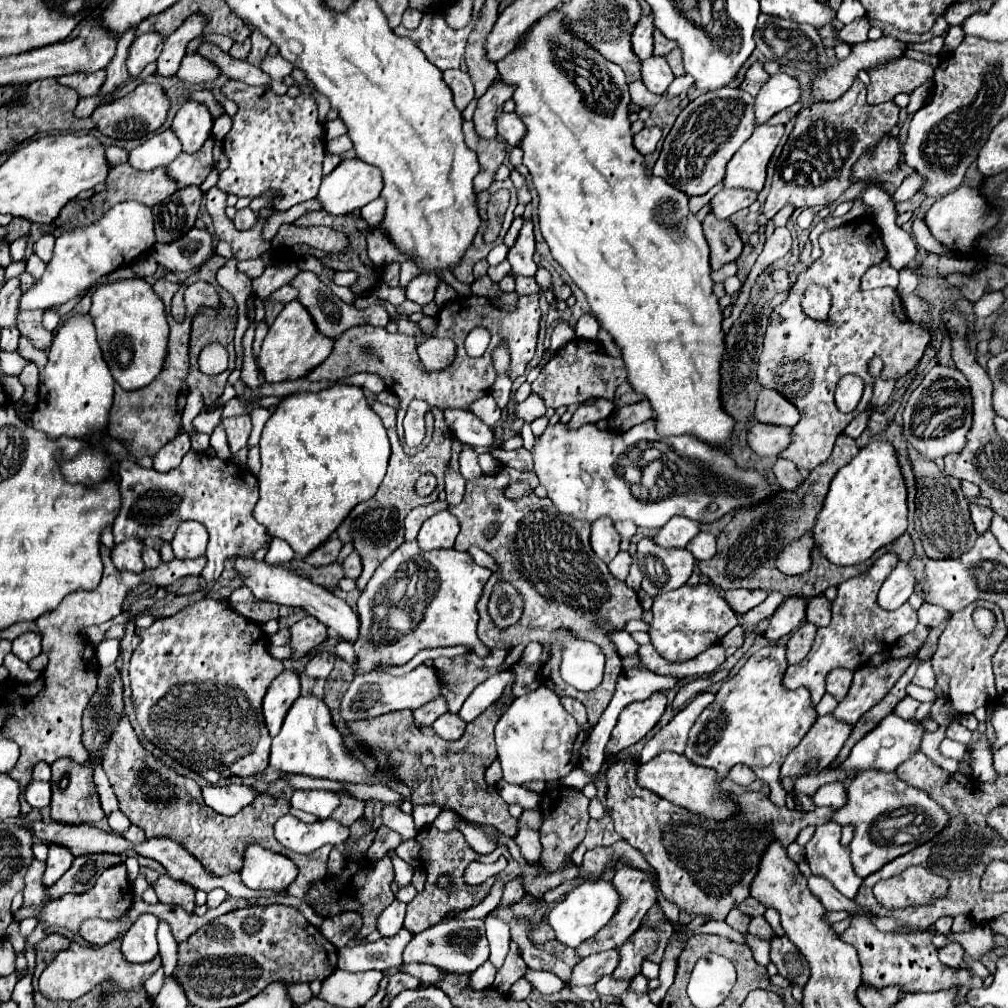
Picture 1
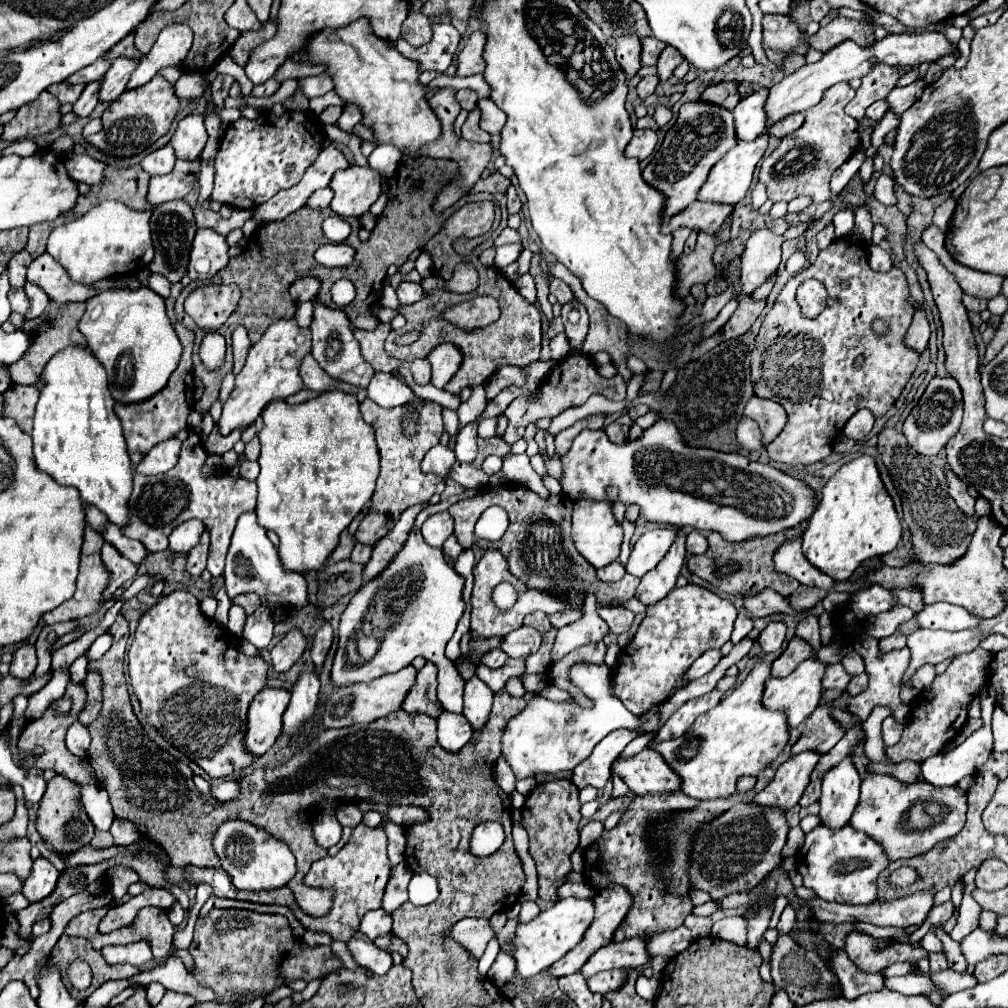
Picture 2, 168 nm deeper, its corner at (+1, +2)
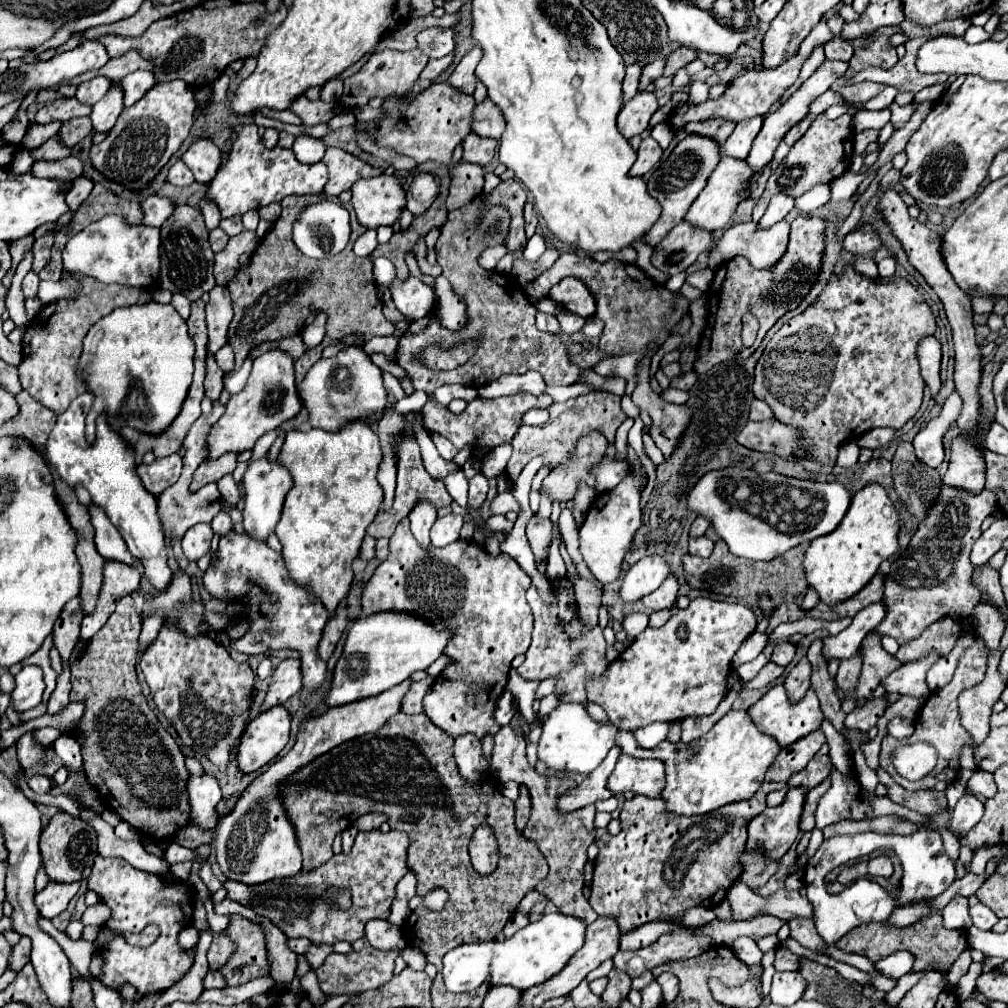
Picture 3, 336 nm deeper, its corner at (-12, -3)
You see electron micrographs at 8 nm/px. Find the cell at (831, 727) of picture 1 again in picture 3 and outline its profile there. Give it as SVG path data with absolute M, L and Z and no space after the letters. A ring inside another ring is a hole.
M802 785L792 787L778 807L766 807L760 815L756 815L748 823L748 847L780 859L798 837L806 793L808 789Z

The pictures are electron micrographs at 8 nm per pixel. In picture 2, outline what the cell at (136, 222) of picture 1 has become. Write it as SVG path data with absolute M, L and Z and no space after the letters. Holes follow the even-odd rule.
M115 200L101 202L81 218L57 226L49 236L47 252L59 260L75 282L81 284L95 284L103 278L137 274L153 260L149 218L151 210L135 212Z

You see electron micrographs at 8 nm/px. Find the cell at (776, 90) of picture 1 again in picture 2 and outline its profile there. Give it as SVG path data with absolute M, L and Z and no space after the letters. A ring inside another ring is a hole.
M769 90L753 92L747 100L741 100L735 110L735 138L737 140L755 140L765 128L765 100Z

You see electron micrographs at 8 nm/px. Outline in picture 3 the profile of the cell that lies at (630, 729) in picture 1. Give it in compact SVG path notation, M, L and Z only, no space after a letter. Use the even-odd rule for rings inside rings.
M614 747L606 755L606 759L600 763L600 767L596 767L576 789L572 789L560 797L560 801L558 801L560 809L566 813L572 809L580 809L584 805L592 805L594 801L612 797L612 791L606 787L606 783L608 783L608 777L612 775L620 755L622 755L622 749Z

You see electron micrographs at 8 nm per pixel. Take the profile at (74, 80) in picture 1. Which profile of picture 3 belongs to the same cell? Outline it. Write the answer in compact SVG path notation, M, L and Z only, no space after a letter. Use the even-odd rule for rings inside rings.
M66 97L66 99L56 99L54 103L38 109L34 121L40 125L46 125L50 121L68 121L72 117L90 115L90 111L92 111L92 107L80 103L76 97Z

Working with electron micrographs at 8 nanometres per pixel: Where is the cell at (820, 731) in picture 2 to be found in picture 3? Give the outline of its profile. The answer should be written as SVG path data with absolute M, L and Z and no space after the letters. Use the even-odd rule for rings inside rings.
M824 745L800 773L794 773L790 777L788 783L790 783L790 787L792 785L808 785L808 789L812 789L820 781L824 781L830 775L830 771L832 771L832 759L828 755L828 747Z

